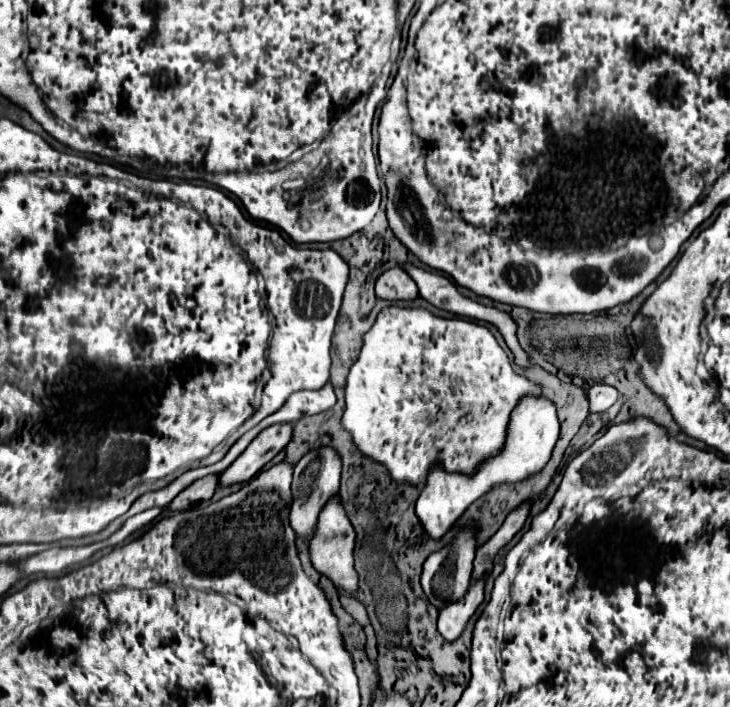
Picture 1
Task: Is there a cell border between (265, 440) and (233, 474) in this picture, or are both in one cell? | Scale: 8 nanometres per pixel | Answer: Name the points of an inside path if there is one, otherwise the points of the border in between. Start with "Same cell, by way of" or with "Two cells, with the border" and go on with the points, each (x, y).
Same cell, by way of (251, 453)

